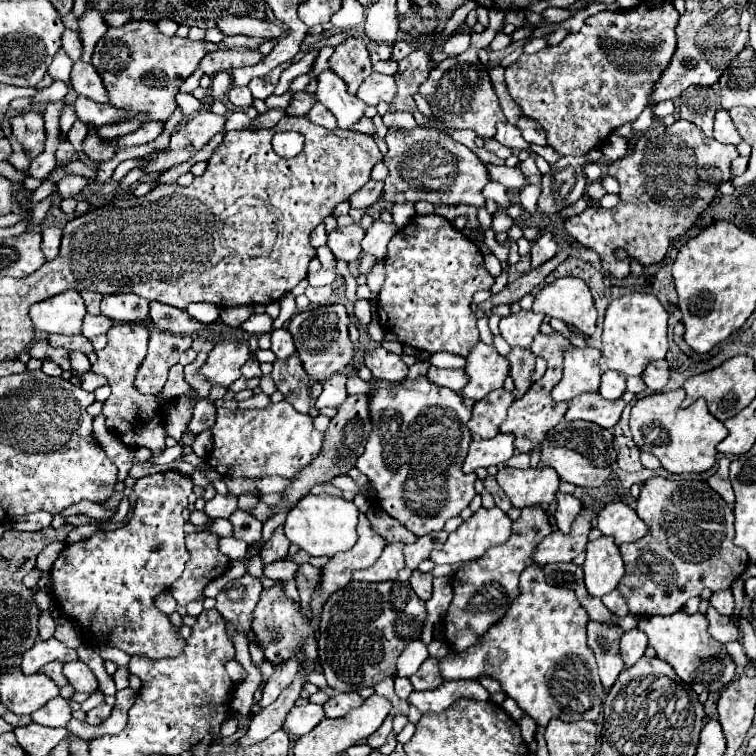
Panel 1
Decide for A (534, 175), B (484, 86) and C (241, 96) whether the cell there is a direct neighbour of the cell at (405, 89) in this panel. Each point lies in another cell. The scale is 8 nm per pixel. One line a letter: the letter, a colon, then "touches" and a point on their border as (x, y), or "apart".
A: apart
B: touches (426, 78)
C: apart

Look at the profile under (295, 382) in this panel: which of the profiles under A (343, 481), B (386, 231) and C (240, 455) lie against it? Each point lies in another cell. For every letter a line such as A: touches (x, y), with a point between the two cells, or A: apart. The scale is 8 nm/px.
A: apart
B: apart
C: touches (294, 408)

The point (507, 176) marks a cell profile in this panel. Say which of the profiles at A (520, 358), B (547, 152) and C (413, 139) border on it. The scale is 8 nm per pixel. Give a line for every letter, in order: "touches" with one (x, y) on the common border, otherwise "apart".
A: apart
B: apart
C: touches (487, 172)

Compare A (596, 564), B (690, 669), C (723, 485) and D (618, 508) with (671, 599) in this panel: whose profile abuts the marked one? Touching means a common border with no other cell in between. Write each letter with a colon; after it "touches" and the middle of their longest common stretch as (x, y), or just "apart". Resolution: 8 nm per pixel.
A: touches (623, 564)
B: touches (660, 615)
C: touches (718, 494)
D: touches (643, 535)

